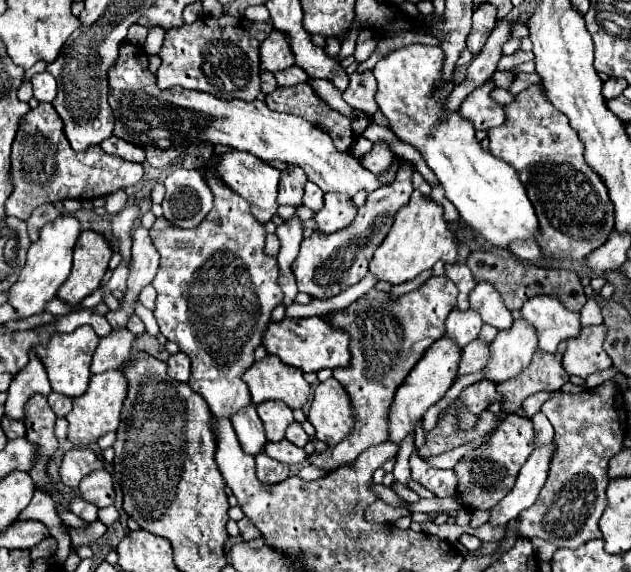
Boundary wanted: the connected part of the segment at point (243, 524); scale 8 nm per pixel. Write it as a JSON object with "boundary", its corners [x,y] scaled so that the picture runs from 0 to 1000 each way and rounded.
{"boundary":[[[385,904],[382,911],[376,911],[376,918],[379,918],[379,928],[382,928],[382,939],[388,942],[388,946],[395,946],[395,942],[407,942],[407,939],[414,939],[410,935],[410,925],[391,907],[391,904]]]}

